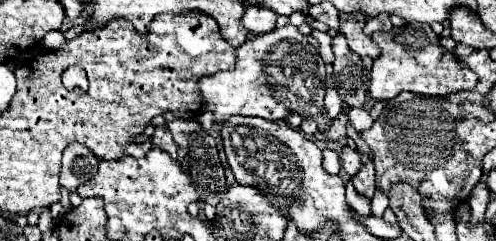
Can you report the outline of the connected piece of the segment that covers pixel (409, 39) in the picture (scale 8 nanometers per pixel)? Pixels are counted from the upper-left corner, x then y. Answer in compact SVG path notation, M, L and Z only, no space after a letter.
M407 24L391 32L375 32L371 38L381 48L381 56L375 58L369 78L369 96L373 100L387 102L405 90L423 96L449 96L477 86L477 76L469 68L459 66L459 62L437 44L439 36L429 26Z

